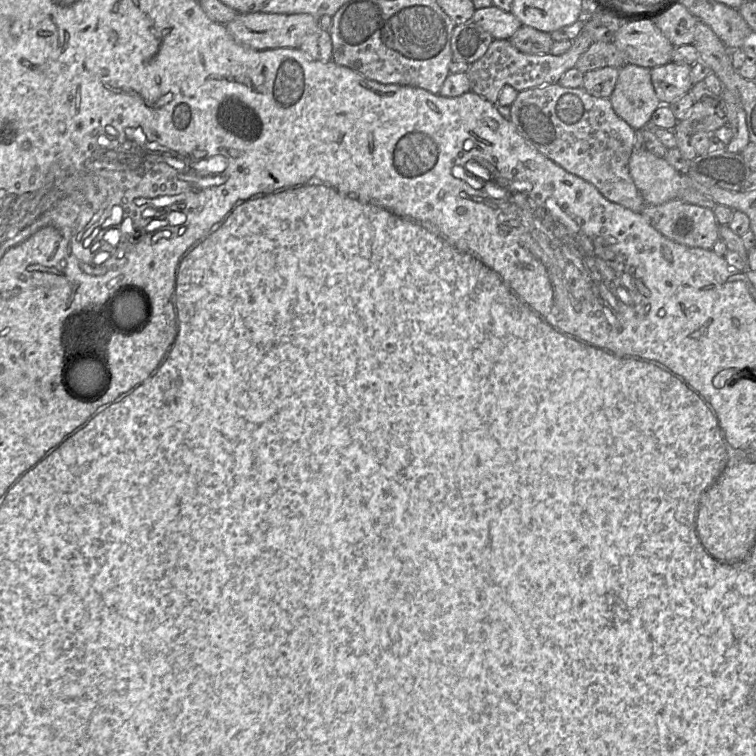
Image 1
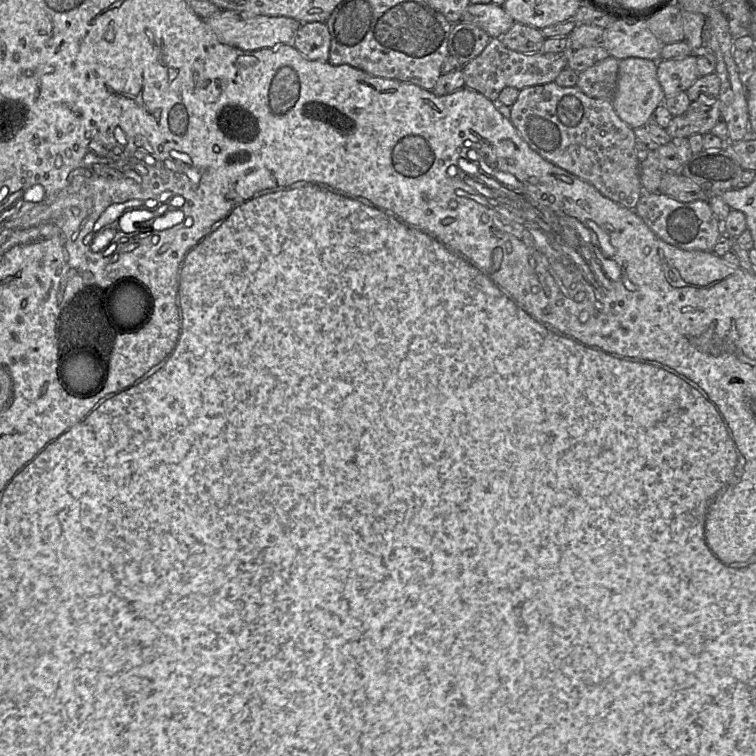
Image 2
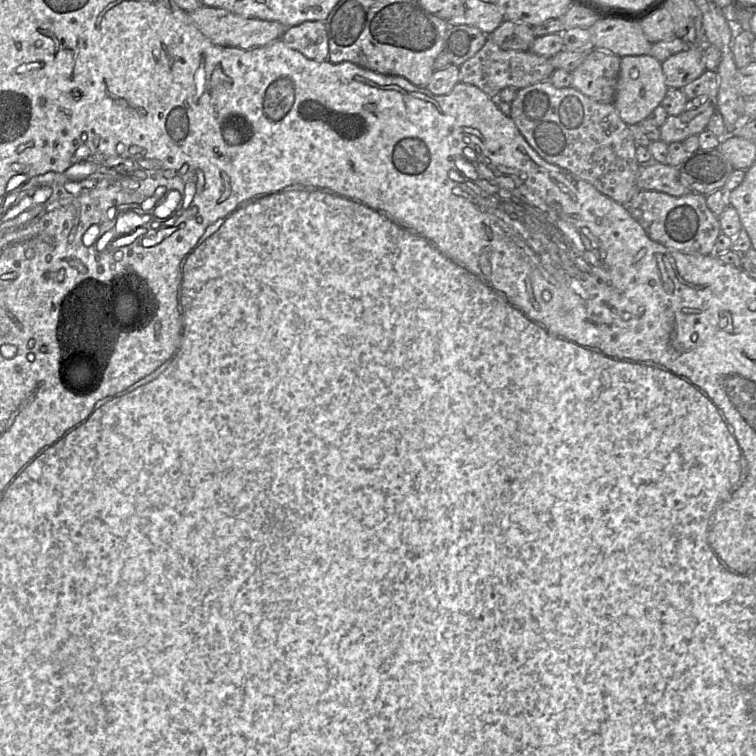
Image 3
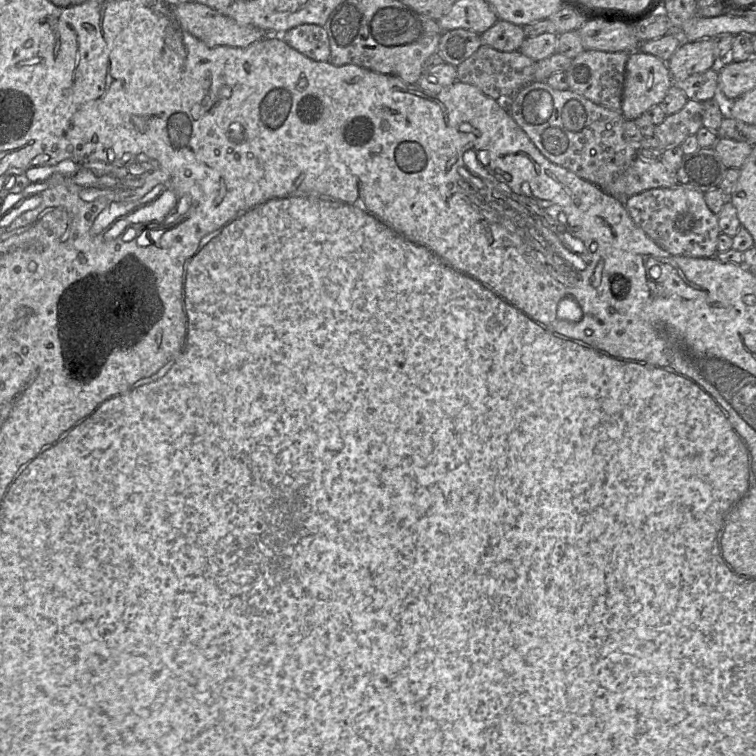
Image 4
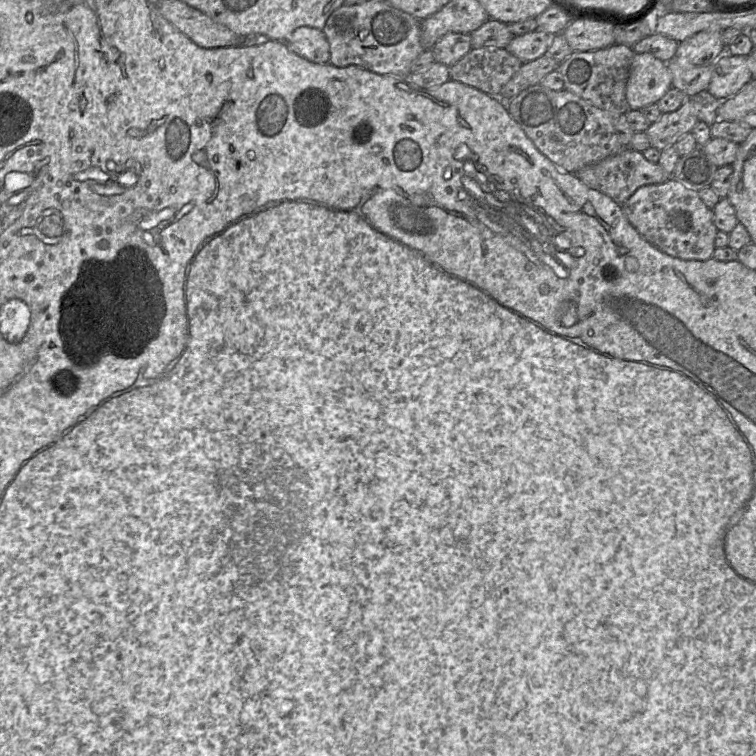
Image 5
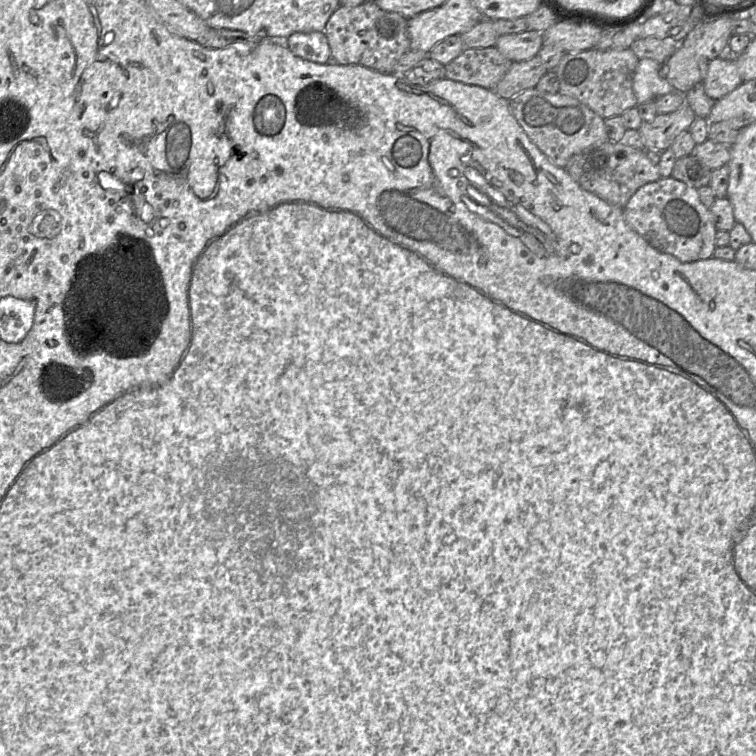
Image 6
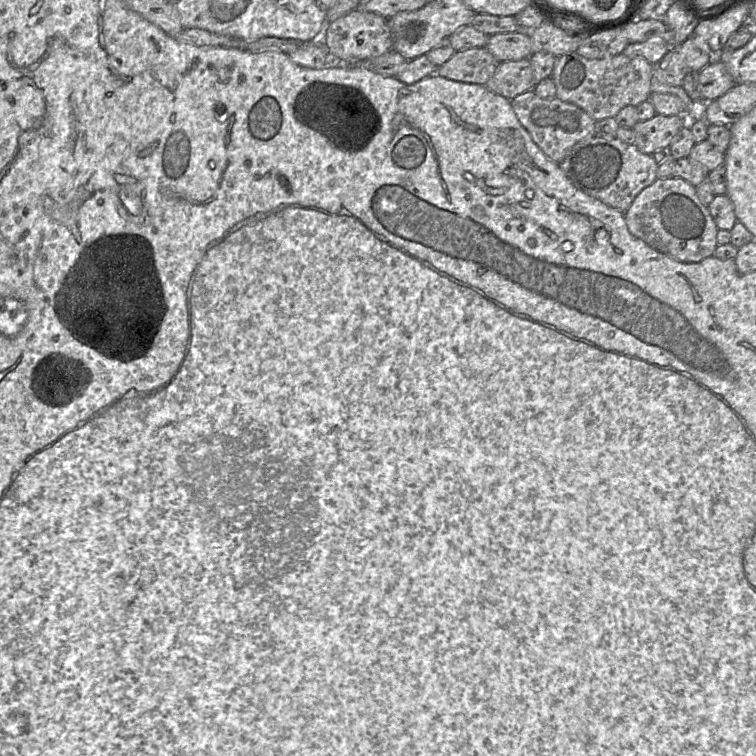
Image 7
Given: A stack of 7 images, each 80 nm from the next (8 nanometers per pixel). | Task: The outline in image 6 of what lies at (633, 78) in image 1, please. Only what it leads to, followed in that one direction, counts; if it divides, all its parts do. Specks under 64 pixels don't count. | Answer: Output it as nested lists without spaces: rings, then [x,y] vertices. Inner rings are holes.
[[[649,58],[639,60],[634,74],[633,90],[638,104],[653,101],[659,96],[675,91],[662,76],[662,65]]]

